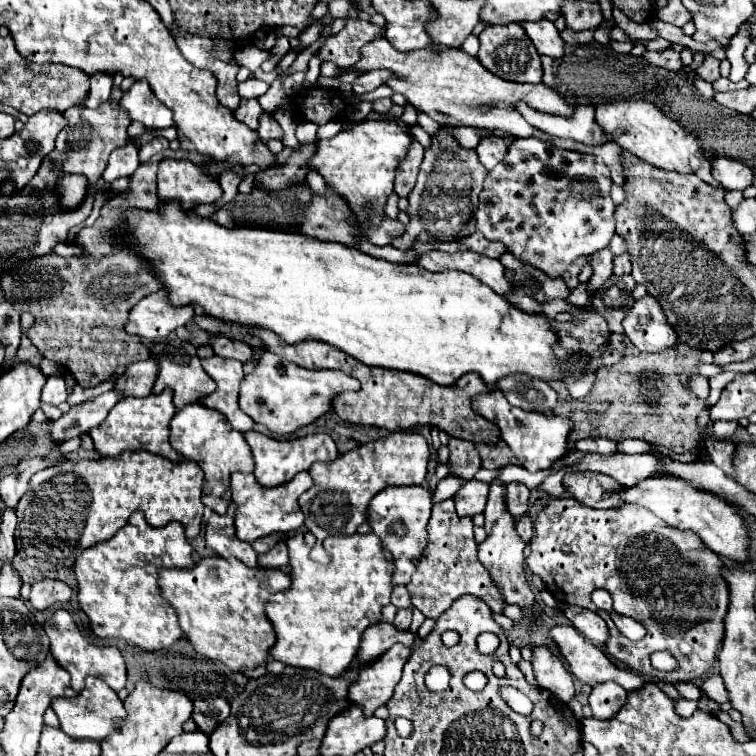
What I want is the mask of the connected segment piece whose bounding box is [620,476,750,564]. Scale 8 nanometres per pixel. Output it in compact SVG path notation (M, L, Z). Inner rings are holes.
M654 476L646 478L640 484L632 488L620 490L620 496L624 502L638 504L654 512L658 518L662 518L666 524L678 528L678 530L690 530L694 532L710 550L716 554L722 554L738 564L746 564L750 558L750 536L746 522L738 514L730 502L706 492L698 490L692 484L678 480L678 478L666 478L666 476Z

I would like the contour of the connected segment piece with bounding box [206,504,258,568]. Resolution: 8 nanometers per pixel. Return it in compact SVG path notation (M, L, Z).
M228 506L228 514L212 514L206 522L206 544L222 558L236 556L250 568L258 566L258 554L248 542L242 542L236 538L236 528L234 528L234 512L236 506Z

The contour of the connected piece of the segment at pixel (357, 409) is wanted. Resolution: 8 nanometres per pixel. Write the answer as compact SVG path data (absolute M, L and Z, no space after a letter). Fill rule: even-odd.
M248 330L254 336L260 336L270 352L282 354L286 358L292 358L304 368L328 368L328 370L340 370L344 374L350 374L360 380L362 390L358 392L342 392L334 398L334 412L348 424L358 426L376 426L386 430L408 430L416 426L436 426L438 430L444 430L452 438L470 440L474 444L490 444L496 446L500 436L498 428L474 414L472 410L472 398L478 394L488 394L490 388L486 382L482 382L480 374L464 374L454 386L438 386L436 382L430 382L428 378L422 378L412 372L402 370L386 370L386 368L374 368L364 366L356 358L342 354L340 350L334 350L332 346L326 346L322 342L302 342L302 354L294 354L294 346L288 346L286 342L278 340L272 332L266 330Z

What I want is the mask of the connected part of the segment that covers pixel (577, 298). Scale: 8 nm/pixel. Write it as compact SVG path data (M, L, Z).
M580 284L580 286L576 286L576 288L570 292L570 296L566 298L566 302L572 304L572 306L582 308L582 306L586 306L586 300L588 300L588 298L590 298L590 296L588 296L588 292L586 292L586 284Z

